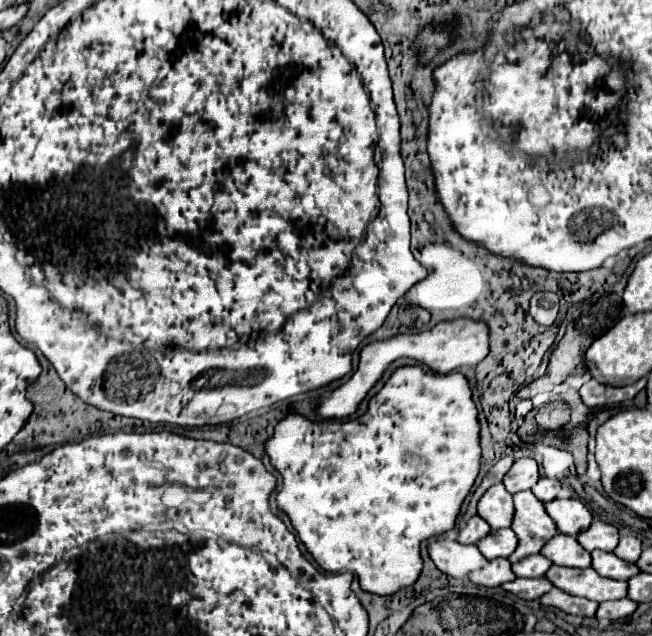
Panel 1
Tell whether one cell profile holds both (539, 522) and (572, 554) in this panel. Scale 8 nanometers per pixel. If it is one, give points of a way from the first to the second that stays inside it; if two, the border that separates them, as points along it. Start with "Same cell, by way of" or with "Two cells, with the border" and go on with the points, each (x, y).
Two cells, with the border (540, 553), (540, 550), (544, 547), (544, 544), (547, 544), (548, 540), (551, 540), (557, 533), (559, 533)

